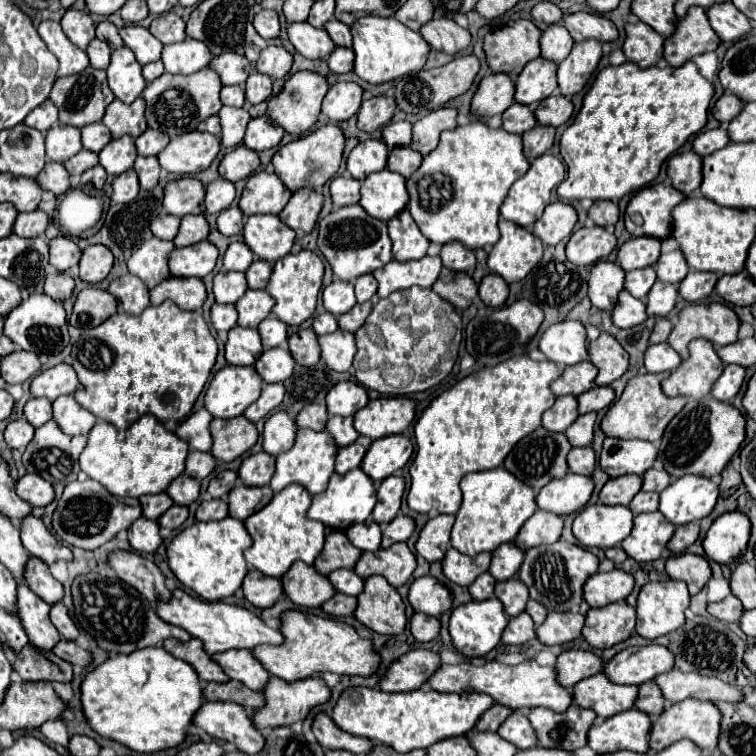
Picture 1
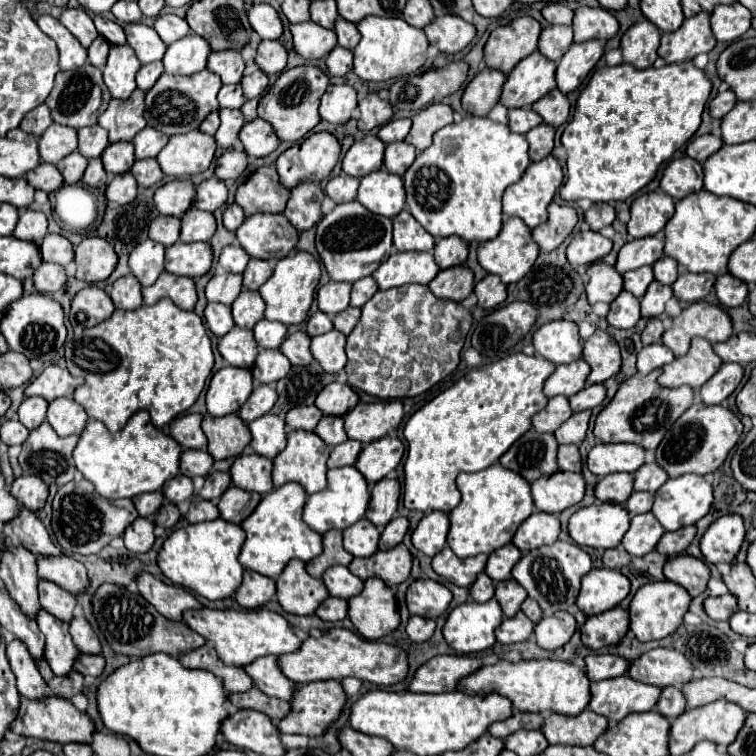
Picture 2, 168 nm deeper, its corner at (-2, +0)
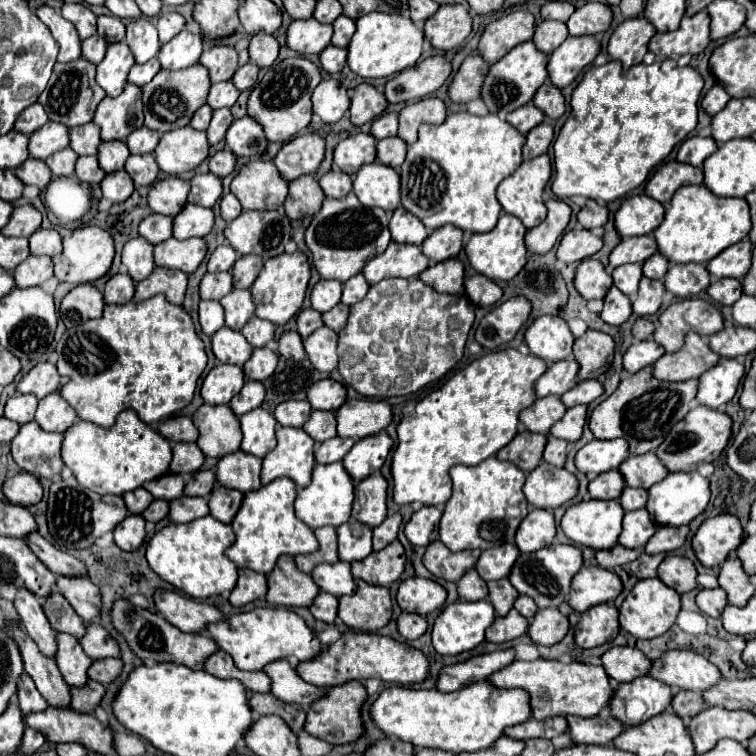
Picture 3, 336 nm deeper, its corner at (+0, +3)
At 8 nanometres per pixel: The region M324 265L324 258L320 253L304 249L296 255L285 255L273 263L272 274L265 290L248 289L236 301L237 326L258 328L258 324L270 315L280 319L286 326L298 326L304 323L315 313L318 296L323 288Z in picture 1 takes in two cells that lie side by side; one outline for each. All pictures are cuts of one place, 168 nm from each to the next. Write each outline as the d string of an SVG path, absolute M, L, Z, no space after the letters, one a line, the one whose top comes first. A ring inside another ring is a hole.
M301 249L299 253L288 254L273 263L272 274L265 287L266 293L274 299L271 315L286 326L298 326L312 317L316 310L318 296L323 288L324 258L320 253Z
M248 289L235 304L238 314L237 326L258 328L258 324L271 315L274 305L273 297L265 290Z

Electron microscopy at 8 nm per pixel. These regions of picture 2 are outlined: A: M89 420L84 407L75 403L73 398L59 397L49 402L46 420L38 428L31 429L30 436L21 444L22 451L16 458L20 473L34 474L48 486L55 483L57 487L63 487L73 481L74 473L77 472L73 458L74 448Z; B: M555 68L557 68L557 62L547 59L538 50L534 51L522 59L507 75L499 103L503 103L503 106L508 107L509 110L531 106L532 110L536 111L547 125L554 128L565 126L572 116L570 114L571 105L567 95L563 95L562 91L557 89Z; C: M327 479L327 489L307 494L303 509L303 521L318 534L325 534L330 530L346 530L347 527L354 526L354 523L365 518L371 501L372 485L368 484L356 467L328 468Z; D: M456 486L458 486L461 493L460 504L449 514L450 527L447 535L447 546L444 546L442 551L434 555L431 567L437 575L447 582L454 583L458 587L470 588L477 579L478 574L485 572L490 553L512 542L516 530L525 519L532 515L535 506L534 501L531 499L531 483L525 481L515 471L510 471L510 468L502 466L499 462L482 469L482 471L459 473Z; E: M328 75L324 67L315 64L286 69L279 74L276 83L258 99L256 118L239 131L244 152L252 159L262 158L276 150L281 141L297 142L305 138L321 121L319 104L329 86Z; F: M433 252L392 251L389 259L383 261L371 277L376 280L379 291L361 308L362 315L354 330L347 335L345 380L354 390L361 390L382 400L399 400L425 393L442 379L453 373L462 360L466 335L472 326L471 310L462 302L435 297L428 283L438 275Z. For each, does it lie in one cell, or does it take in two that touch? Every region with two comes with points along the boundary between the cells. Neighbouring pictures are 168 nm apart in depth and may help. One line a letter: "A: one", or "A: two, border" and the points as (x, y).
A: two, border (46, 420), (61, 436), (70, 434), (78, 436)
B: two, border (556, 89), (554, 88), (530, 105)
C: one
D: two, border (447, 546), (460, 557), (479, 553), (489, 555)
E: two, border (257, 116), (263, 118), (281, 140)
F: two, border (427, 285), (406, 283), (379, 290)

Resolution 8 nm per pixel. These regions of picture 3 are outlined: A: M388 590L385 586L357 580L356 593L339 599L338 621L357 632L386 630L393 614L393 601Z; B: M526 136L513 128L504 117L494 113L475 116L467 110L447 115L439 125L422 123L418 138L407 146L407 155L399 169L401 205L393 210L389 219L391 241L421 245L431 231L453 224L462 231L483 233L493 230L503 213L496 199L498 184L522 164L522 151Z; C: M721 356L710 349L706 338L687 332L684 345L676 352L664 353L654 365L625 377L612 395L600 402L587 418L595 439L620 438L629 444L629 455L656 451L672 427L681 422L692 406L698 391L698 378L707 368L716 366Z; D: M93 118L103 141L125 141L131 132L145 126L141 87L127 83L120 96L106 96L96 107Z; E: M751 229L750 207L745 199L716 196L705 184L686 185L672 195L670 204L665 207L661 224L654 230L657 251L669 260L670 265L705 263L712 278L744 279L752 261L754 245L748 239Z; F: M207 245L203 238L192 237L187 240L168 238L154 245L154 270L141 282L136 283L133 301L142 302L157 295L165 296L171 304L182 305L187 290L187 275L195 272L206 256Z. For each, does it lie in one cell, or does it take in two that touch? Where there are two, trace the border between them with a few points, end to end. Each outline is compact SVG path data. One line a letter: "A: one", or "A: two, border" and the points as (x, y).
A: one
B: two, border (401, 205), (413, 213), (430, 231)
C: two, border (653, 365), (652, 374), (657, 379), (664, 381), (697, 379)
D: one
E: two, border (747, 238), (740, 239), (736, 243), (729, 245), (705, 263)
F: two, border (155, 267), (180, 269), (187, 274)

